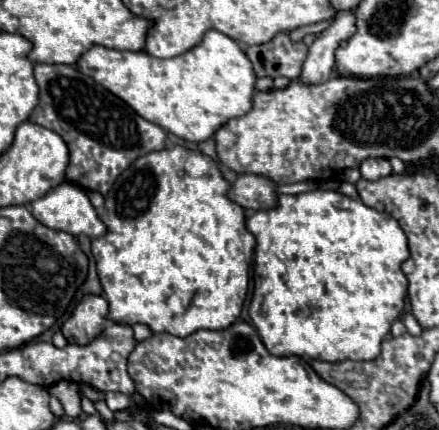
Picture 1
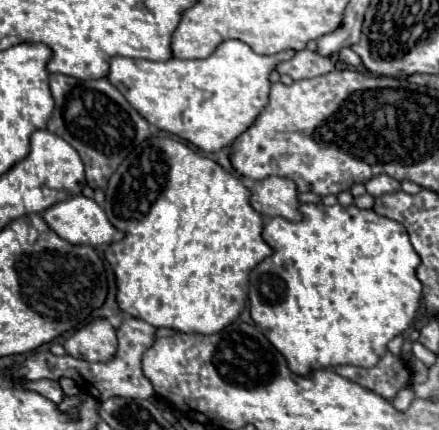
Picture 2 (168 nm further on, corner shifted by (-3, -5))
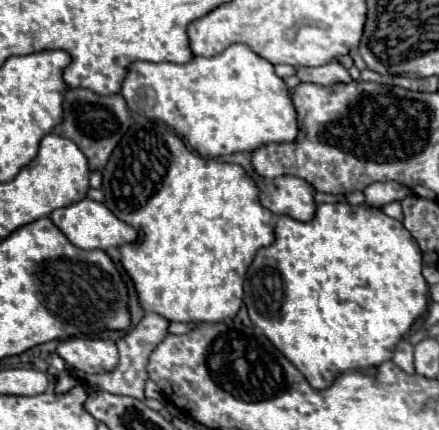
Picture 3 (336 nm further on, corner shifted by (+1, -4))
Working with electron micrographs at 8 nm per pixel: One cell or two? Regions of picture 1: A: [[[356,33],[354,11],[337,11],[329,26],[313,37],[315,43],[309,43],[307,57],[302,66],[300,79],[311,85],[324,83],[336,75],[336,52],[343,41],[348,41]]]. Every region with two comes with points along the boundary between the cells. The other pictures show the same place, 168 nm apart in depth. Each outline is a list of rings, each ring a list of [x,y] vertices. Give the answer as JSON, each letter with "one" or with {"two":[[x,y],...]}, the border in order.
{"A":"one"}

